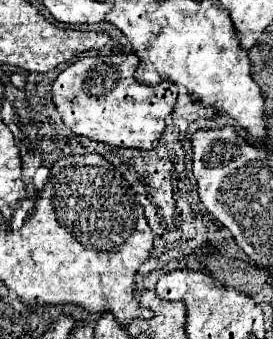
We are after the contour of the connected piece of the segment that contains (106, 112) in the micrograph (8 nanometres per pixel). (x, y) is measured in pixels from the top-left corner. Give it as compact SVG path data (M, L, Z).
M134 54L126 56L86 56L76 60L72 66L68 66L54 82L52 86L52 100L56 104L56 110L62 116L62 122L78 136L86 136L96 142L104 142L110 146L122 146L122 148L138 148L138 150L152 150L164 128L166 118L172 114L178 90L172 82L162 82L156 86L140 84L134 78L134 72L138 68L140 60Z

